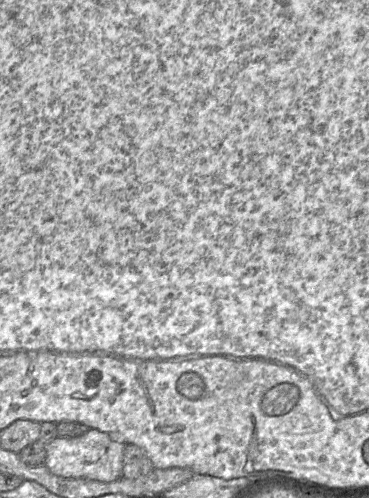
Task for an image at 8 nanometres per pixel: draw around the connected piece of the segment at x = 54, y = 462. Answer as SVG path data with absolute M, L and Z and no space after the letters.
M89 429L86 433L77 437L57 437L47 443L47 457L44 465L53 474L64 478L88 479L103 482L115 481L122 477L125 444L132 443L125 443L97 429Z

